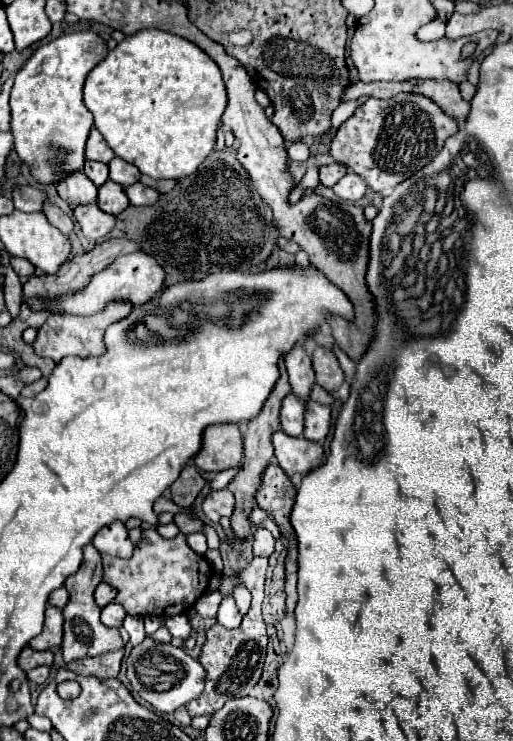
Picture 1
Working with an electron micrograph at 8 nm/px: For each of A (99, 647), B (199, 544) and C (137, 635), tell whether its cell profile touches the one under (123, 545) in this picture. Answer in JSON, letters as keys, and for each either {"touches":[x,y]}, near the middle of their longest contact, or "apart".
{"A":{"touches":[96,548]},"B":"apart","C":"apart"}

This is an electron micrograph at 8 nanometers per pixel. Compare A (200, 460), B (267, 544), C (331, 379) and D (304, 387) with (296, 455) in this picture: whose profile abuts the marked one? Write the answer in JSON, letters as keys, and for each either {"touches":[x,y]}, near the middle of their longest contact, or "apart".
{"A":"apart","B":"apart","C":"apart","D":"apart"}

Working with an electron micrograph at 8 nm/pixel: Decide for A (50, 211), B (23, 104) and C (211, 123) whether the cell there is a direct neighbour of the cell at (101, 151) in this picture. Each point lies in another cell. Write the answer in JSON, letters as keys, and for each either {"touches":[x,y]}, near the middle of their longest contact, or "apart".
{"A":"apart","B":{"touches":[85,144]},"C":{"touches":[105,140]}}

